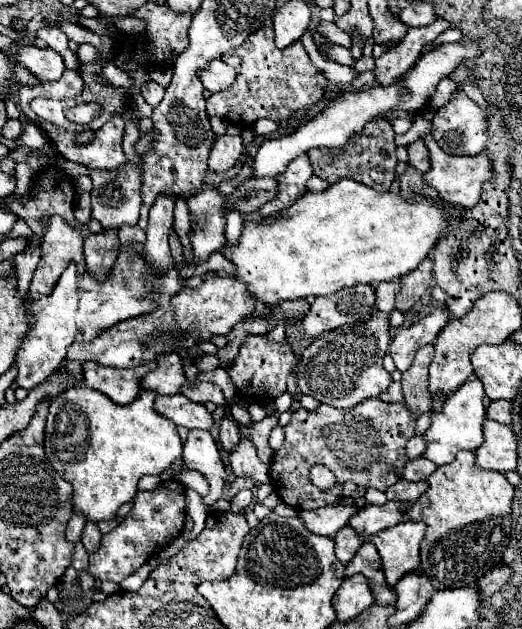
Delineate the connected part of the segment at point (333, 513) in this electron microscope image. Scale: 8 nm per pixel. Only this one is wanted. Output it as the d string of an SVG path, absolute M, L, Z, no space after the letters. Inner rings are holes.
M330 505L312 511L298 511L298 517L302 519L304 527L308 527L308 531L312 531L314 535L334 537L336 531L344 527L350 515L354 515L356 511L356 505Z

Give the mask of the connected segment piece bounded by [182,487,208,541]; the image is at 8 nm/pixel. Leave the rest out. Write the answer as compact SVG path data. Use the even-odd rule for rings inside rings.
M186 487L186 513L188 513L190 517L194 517L194 529L182 533L182 537L184 537L186 541L192 541L192 539L196 539L196 537L202 533L204 521L206 521L206 509L208 509L208 507L202 503L202 497L200 497L194 489Z

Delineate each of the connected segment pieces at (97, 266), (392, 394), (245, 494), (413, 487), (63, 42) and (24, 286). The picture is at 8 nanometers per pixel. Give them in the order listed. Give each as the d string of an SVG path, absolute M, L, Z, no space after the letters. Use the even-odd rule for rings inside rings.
M114 231L88 235L88 239L84 241L86 273L98 281L104 281L108 277L108 271L114 267L116 251L118 251L118 235Z
M392 383L392 385L388 387L388 391L384 391L384 395L380 395L380 399L382 399L382 401L388 401L388 403L404 403L400 383Z
M240 491L232 501L230 501L230 511L232 513L244 513L246 507L252 501L252 491Z
M400 479L398 483L394 483L392 487L386 489L386 497L388 501L400 501L402 507L410 507L418 501L418 497L428 489L428 483L426 481L418 481L418 483L412 483L412 481L406 481L406 479Z
M42 27L42 29L38 31L38 37L44 39L58 55L62 55L64 61L68 61L70 65L74 65L76 57L74 57L74 53L72 53L70 47L68 47L68 37L66 37L58 27Z
M40 246L36 249L27 249L23 254L13 257L17 272L18 294L25 299L28 295L31 280L40 261Z

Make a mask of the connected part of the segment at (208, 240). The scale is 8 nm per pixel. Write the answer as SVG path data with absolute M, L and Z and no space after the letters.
M206 189L186 199L188 209L198 221L190 229L190 241L194 249L194 263L206 261L210 253L220 251L226 243L224 227L226 227L226 197L218 193L218 189Z

